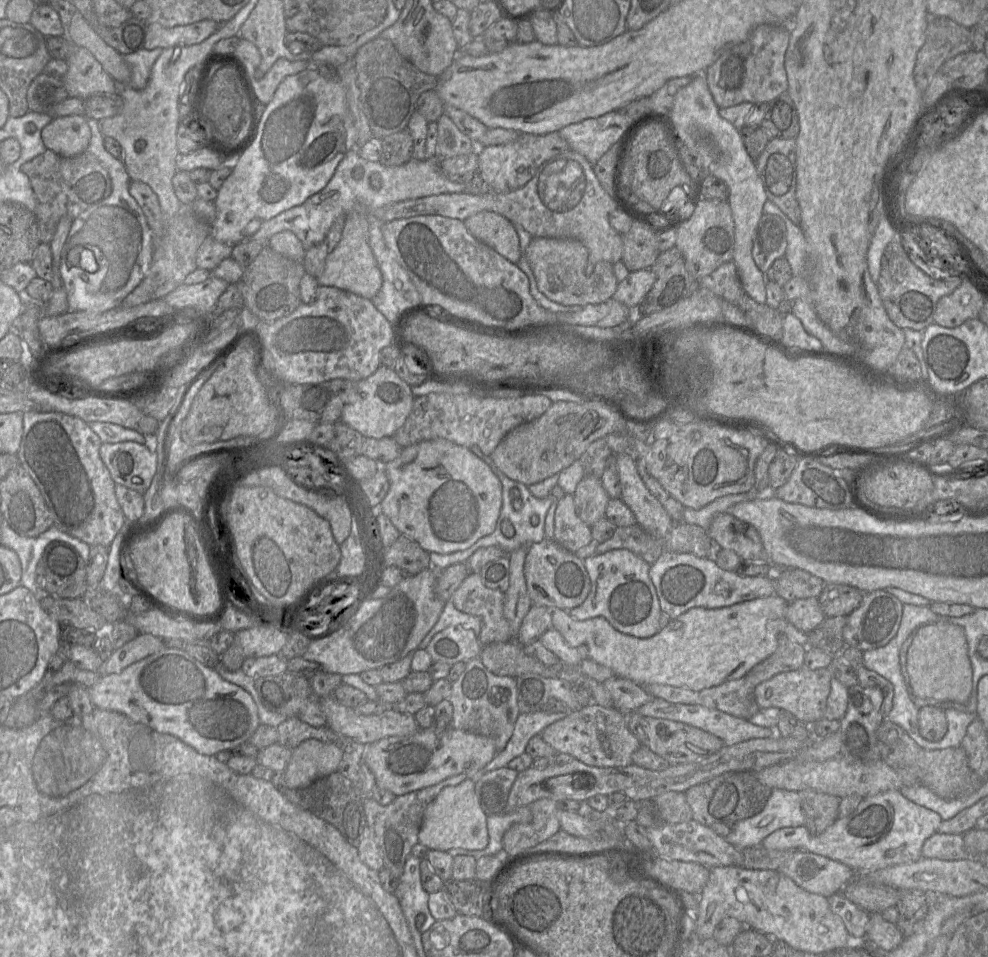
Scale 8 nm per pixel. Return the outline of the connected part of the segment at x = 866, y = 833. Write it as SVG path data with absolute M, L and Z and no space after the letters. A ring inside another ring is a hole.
M888 790L864 797L849 815L839 817L821 834L813 835L805 825L777 829L761 843L770 850L805 850L850 867L856 873L918 861L926 839L937 832L941 816L906 797L900 790Z

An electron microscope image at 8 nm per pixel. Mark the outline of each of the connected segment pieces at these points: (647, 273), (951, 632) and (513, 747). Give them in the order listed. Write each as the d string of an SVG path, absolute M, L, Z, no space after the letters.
M650 269L629 272L627 277L617 284L612 298L628 308L637 306L655 281Z
M948 621L922 625L909 647L907 670L916 698L967 702L972 692L972 665L963 628Z
M566 707L566 711L555 713L546 713L544 711L520 713L513 734L505 749L498 752L491 762L479 770L478 773L475 773L472 779L476 782L486 772L508 767L508 763L512 759L526 752L526 746L532 737L540 735L547 726L565 718L571 712L573 711Z

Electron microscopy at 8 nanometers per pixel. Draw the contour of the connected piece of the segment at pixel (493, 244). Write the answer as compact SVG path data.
M491 211L476 213L467 219L464 224L468 231L480 242L494 249L517 264L522 256L519 236L511 221Z

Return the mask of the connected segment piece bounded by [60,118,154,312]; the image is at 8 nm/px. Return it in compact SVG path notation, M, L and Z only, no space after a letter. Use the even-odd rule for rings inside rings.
M87 118L87 122L91 129L87 151L108 171L112 192L72 221L60 262L68 312L105 312L119 307L124 298L148 275L154 253L152 230L140 205L129 192L131 179L123 161L105 149L101 121Z

